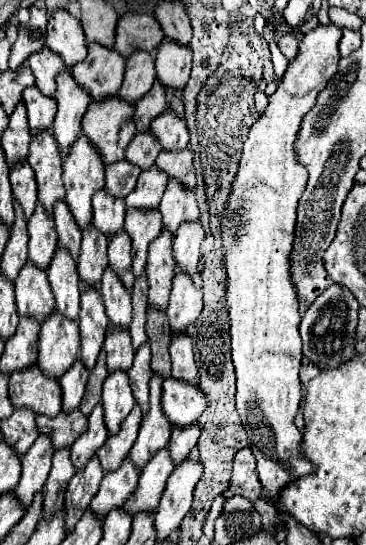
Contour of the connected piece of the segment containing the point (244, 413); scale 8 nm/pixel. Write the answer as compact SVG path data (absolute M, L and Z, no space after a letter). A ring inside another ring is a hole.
M318 25L316 29L312 29L310 33L306 33L302 39L300 39L300 51L296 55L296 59L290 63L288 71L284 73L284 77L280 79L278 83L278 89L276 93L270 97L270 105L268 109L262 113L262 117L252 125L250 133L248 133L248 139L244 143L244 153L242 153L242 159L240 159L240 165L238 165L238 175L232 183L232 193L228 197L232 209L234 209L234 217L236 217L236 223L226 223L226 205L210 205L210 203L220 203L220 201L208 201L208 207L210 207L210 215L214 219L220 221L220 225L228 227L226 235L222 237L224 241L224 247L226 247L226 267L228 267L228 305L230 305L230 333L232 333L232 363L234 363L234 369L236 369L236 409L242 417L242 425L248 433L248 441L250 441L250 449L254 453L256 459L257 472L260 483L264 487L264 491L268 493L268 499L272 503L276 503L280 491L288 485L288 483L294 483L296 479L312 473L316 469L314 463L310 463L302 451L300 451L300 443L302 443L302 433L296 429L294 425L294 417L298 413L298 405L303 397L303 386L301 381L298 381L298 369L300 369L300 361L302 361L302 341L300 341L300 333L298 333L298 323L300 323L300 313L298 313L298 297L296 297L296 291L294 291L294 285L290 283L290 269L288 269L288 259L290 259L290 251L292 251L292 243L294 243L294 225L296 225L296 207L298 207L298 199L304 191L304 185L306 185L306 169L302 169L302 165L296 161L296 153L294 153L294 141L296 141L296 135L298 135L298 129L300 129L300 121L302 117L314 107L316 103L316 97L318 93L326 87L326 83L332 79L332 75L338 71L338 61L340 61L340 53L338 53L338 41L340 41L340 29L336 25Z

